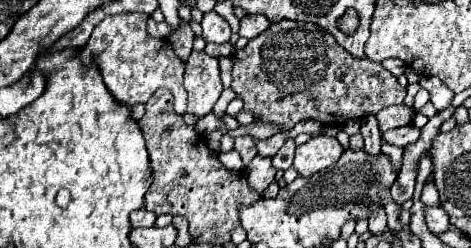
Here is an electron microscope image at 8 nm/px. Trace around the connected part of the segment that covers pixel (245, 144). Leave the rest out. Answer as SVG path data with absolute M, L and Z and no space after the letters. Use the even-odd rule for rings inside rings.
M236 137L236 145L234 145L234 149L242 155L244 165L248 165L248 163L258 155L252 137Z

